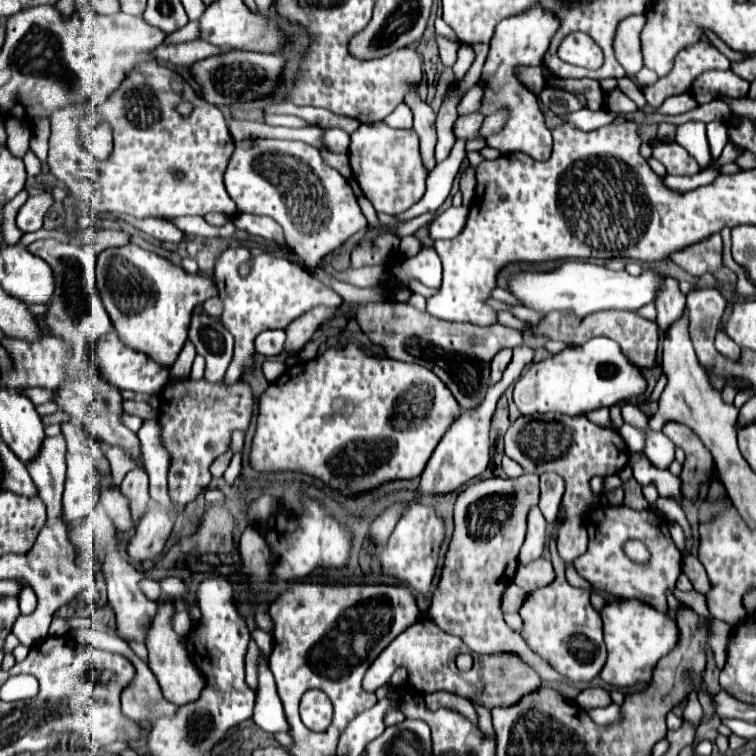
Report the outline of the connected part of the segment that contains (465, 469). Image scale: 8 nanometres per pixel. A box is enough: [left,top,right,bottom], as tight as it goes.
[419,346,533,496]

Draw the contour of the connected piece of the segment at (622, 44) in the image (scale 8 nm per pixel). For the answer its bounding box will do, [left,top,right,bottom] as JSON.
[615,14,647,80]

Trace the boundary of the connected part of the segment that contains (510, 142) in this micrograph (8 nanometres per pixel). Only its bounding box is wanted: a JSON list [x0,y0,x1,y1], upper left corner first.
[479,6,559,160]

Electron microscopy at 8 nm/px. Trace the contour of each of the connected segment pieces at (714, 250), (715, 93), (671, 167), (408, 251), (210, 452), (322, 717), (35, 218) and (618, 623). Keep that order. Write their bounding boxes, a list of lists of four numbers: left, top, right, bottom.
[[669,234,723,276],[691,70,749,104],[651,140,700,176],[399,236,421,256],[159,378,253,506],[301,690,333,724],[17,192,53,232],[601,600,679,688]]

